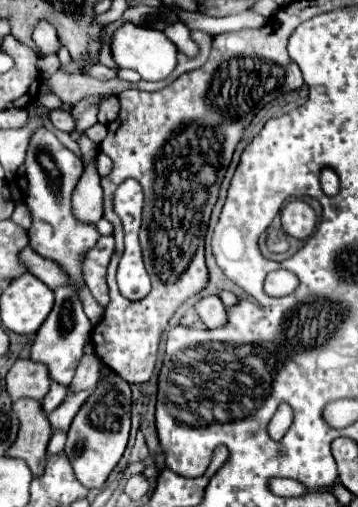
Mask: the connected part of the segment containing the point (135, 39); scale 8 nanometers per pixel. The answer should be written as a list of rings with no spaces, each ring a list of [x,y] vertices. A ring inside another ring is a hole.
[[[124,23],[116,35],[112,35],[112,59],[118,69],[134,69],[144,81],[162,81],[176,67],[176,47],[166,39],[162,31],[148,27],[134,27],[134,23]]]

